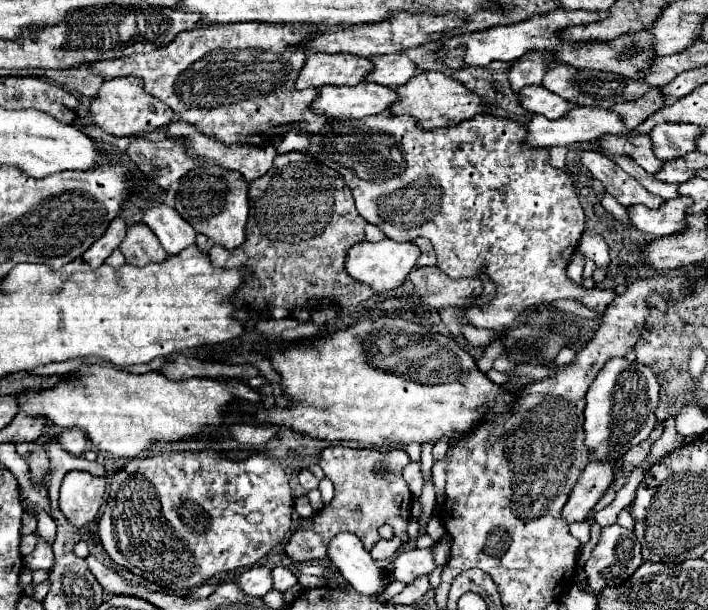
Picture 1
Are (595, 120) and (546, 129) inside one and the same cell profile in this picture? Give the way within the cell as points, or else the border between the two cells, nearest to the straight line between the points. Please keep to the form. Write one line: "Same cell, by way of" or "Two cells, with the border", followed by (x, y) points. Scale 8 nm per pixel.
Same cell, by way of (571, 128)

